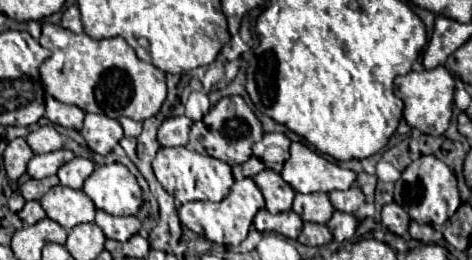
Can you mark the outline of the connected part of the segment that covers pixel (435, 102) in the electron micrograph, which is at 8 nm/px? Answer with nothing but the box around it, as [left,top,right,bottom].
[394,66,454,136]

